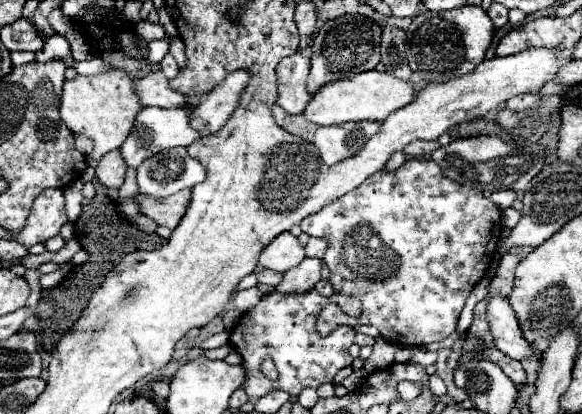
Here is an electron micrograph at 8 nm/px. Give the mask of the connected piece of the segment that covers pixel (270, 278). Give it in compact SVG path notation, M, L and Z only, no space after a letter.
M258 270L256 276L258 276L260 284L270 284L270 286L274 286L274 284L278 284L278 280L282 280L282 274L272 272L272 270Z

